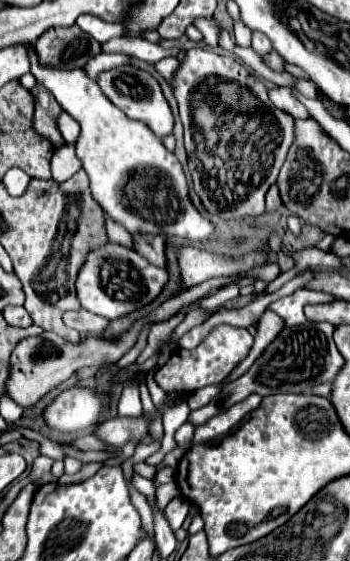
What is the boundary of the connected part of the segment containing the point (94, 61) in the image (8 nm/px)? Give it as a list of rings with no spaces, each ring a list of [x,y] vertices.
[[[100,53],[96,57],[92,57],[88,61],[88,65],[84,67],[88,71],[90,77],[98,77],[100,73],[112,69],[112,67],[118,67],[118,65],[128,65],[130,63],[130,57],[128,55],[120,55],[120,53]]]

